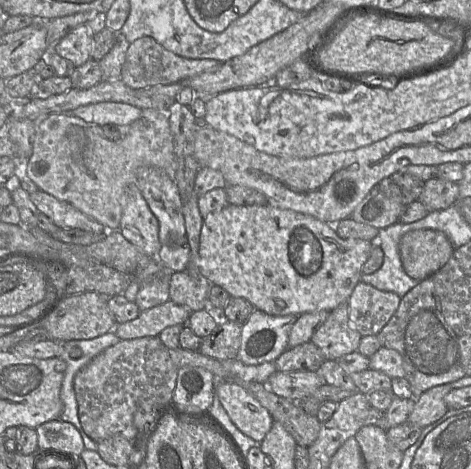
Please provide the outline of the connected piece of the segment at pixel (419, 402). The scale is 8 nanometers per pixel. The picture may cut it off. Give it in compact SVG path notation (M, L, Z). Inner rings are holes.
M443 384L415 398L415 404L407 422L423 429L439 420L448 411L444 398L450 391L450 384Z

